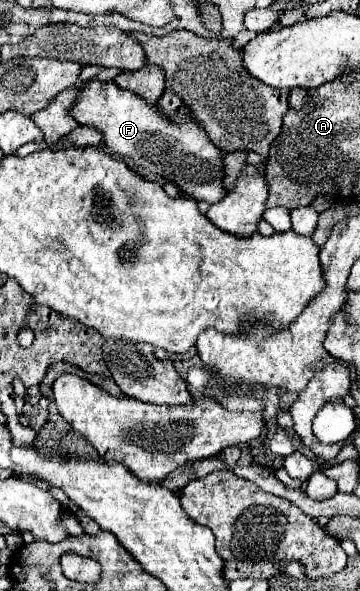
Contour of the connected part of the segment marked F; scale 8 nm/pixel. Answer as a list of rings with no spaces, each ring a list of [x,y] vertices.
[[[97,80],[85,84],[77,102],[73,104],[71,116],[81,126],[91,126],[101,132],[103,146],[109,154],[131,158],[137,166],[143,166],[149,174],[157,174],[157,176],[163,176],[167,182],[173,182],[187,196],[215,204],[227,194],[227,190],[223,188],[225,168],[223,168],[221,152],[215,148],[215,144],[209,140],[209,134],[197,120],[183,120],[183,122],[175,124],[171,120],[165,120],[165,116],[161,116],[161,112],[157,112],[157,106],[149,104],[145,98],[119,88],[115,82],[97,82]]]

